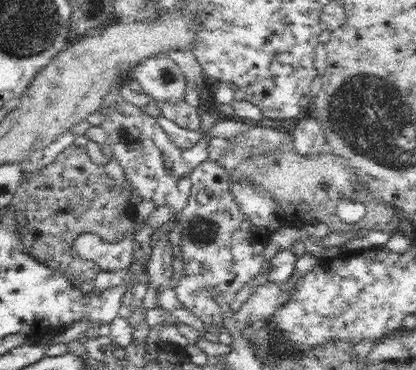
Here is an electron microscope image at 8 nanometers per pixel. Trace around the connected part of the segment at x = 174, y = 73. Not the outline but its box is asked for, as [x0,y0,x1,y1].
[131,55,186,104]

